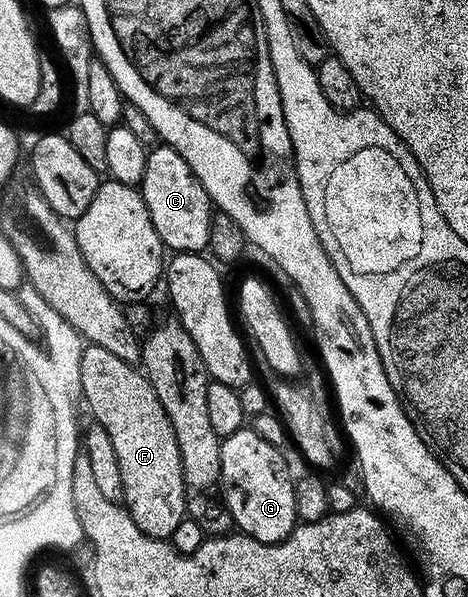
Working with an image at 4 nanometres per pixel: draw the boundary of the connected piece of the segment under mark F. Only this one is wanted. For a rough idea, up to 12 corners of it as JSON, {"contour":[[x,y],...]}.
{"contour":[[85,345],[83,405],[106,428],[146,536],[186,514],[182,460],[143,369]]}

